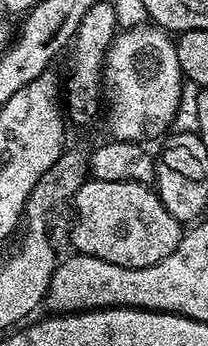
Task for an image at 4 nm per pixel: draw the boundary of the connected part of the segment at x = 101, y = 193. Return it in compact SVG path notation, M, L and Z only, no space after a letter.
M88 178L77 190L74 197L76 217L72 220L72 244L81 256L102 258L106 262L114 262L127 268L145 268L154 266L154 262L162 262L162 258L170 258L178 246L182 235L182 224L166 210L160 201L155 187L138 182L102 182Z

